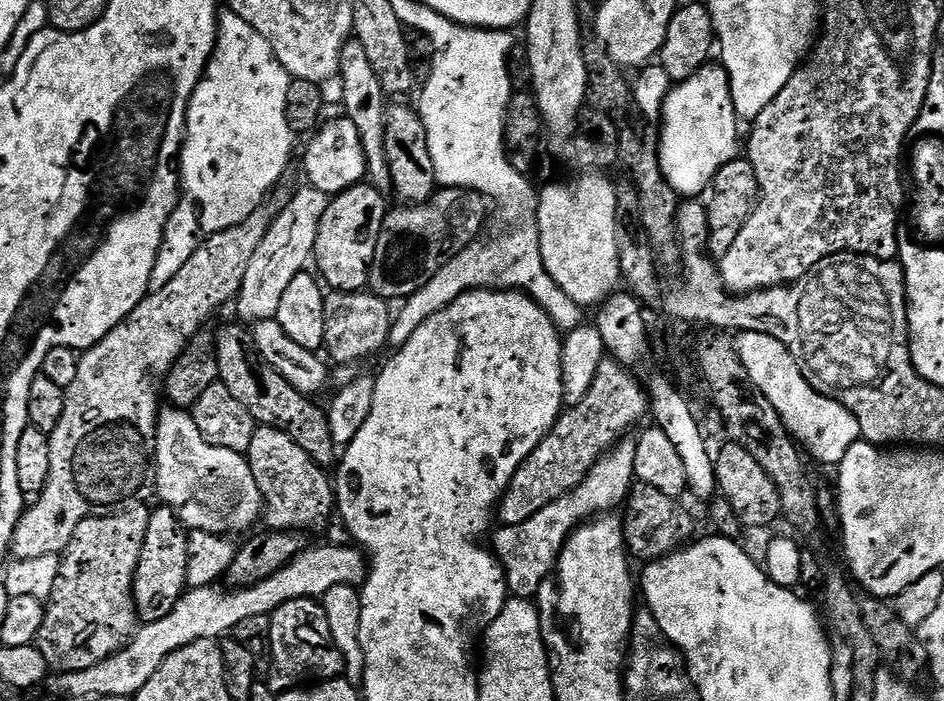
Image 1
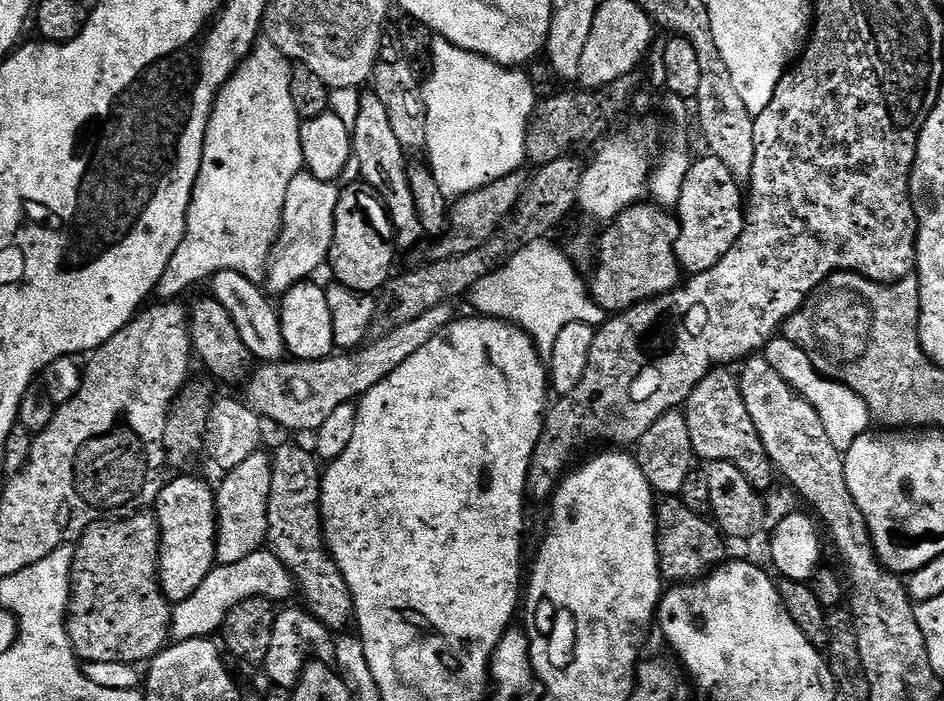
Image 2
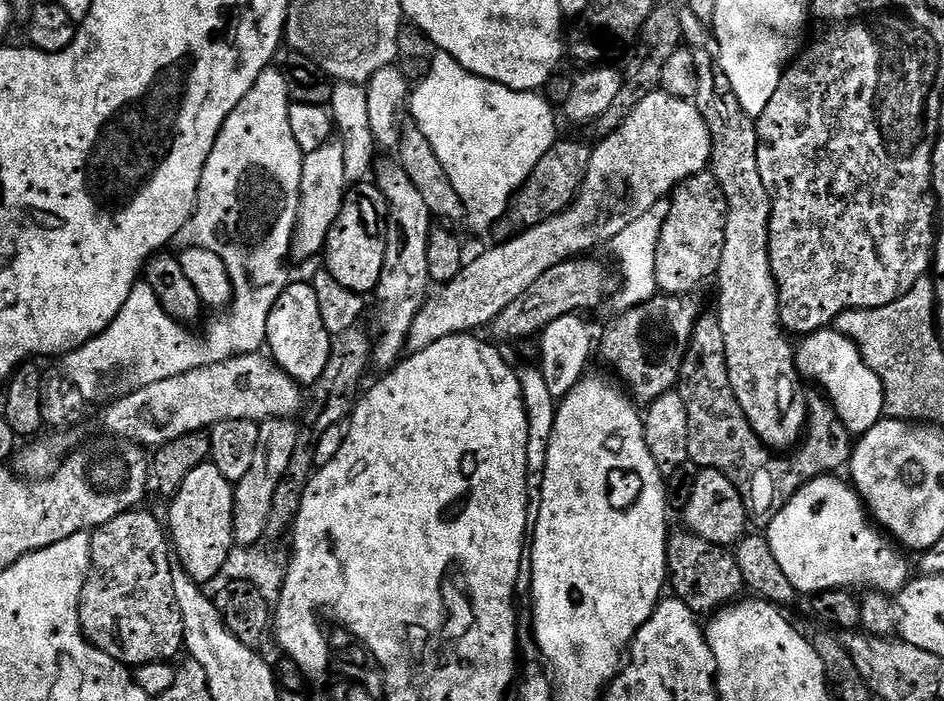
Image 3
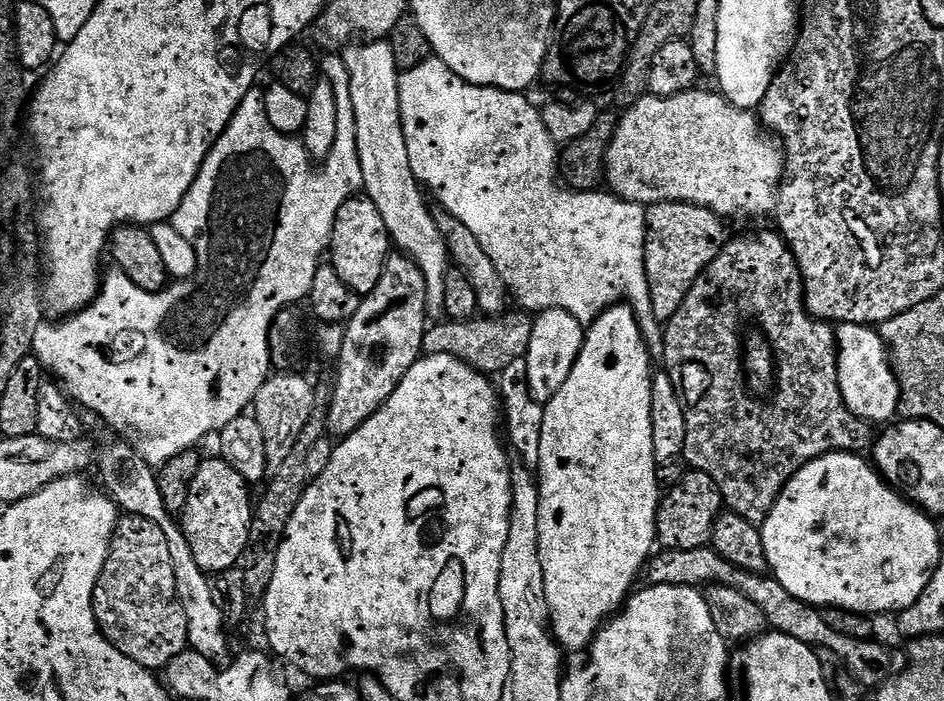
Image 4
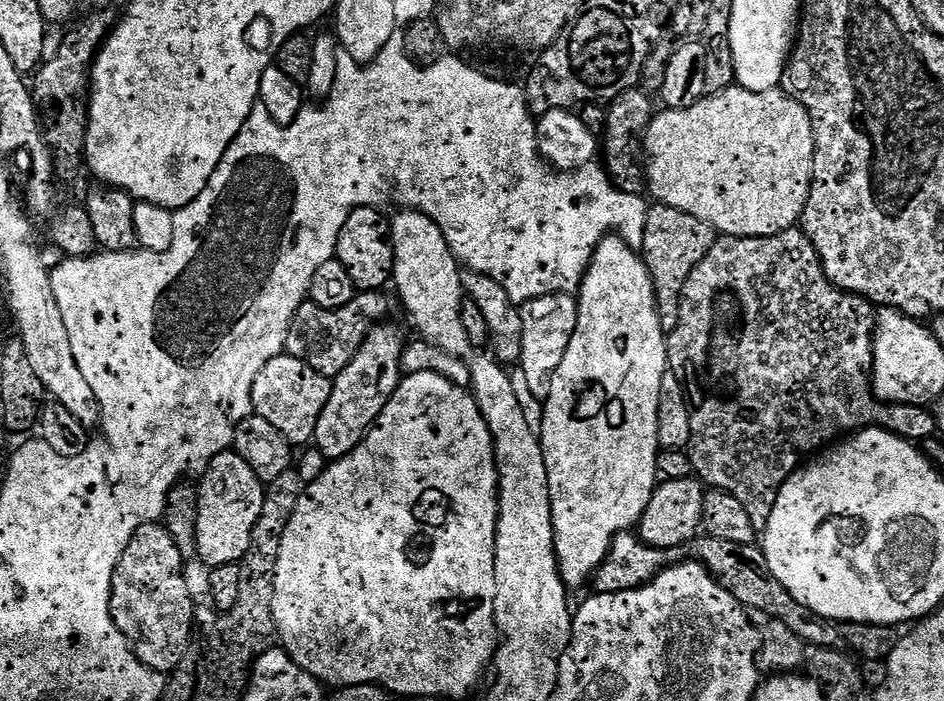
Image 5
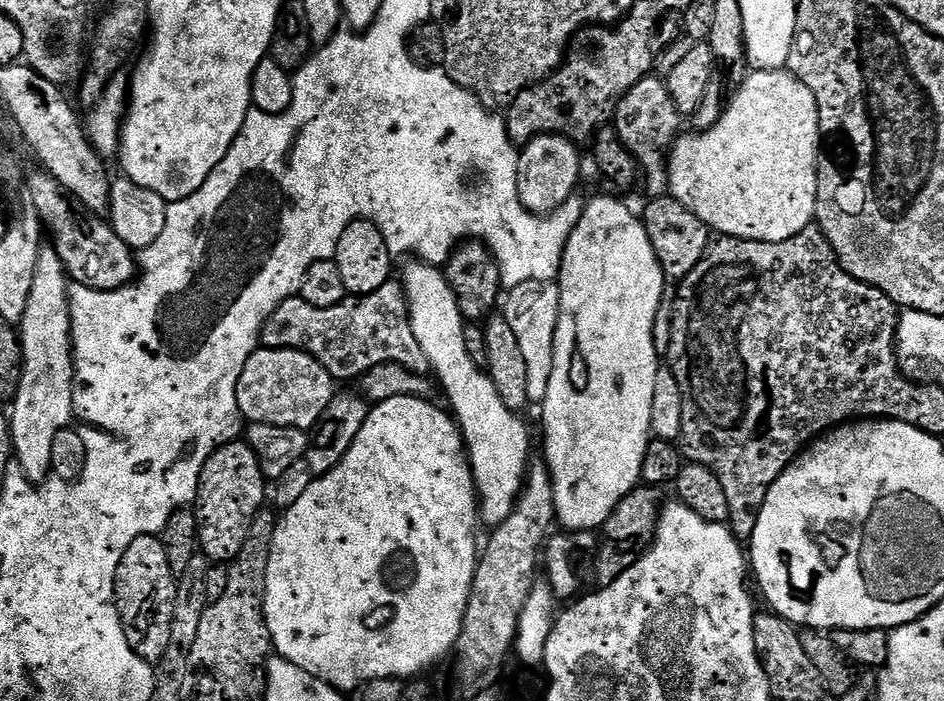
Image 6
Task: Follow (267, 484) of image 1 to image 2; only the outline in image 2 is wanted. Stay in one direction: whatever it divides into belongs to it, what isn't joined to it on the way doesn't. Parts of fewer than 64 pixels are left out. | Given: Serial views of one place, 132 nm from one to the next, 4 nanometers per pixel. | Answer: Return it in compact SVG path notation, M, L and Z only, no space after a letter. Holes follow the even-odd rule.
M284 444L273 451L271 496L268 499L267 510L267 538L265 540L267 551L270 551L282 562L296 581L310 604L308 610L316 620L321 621L331 631L338 632L341 626L353 621L355 608L353 606L352 592L345 581L340 568L333 562L327 553L323 536L323 520L320 516L320 482L322 472L315 455L308 449L292 444Z

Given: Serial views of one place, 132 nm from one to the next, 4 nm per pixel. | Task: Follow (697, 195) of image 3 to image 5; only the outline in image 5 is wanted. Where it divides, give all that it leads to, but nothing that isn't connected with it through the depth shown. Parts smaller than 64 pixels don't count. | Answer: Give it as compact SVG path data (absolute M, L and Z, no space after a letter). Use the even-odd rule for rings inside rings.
M653 203L647 209L642 225L644 231L644 252L642 259L652 280L652 291L656 307L661 313L671 313L680 306L680 295L690 274L702 262L704 253L710 247L710 232L698 218L682 210L668 208L664 204Z

